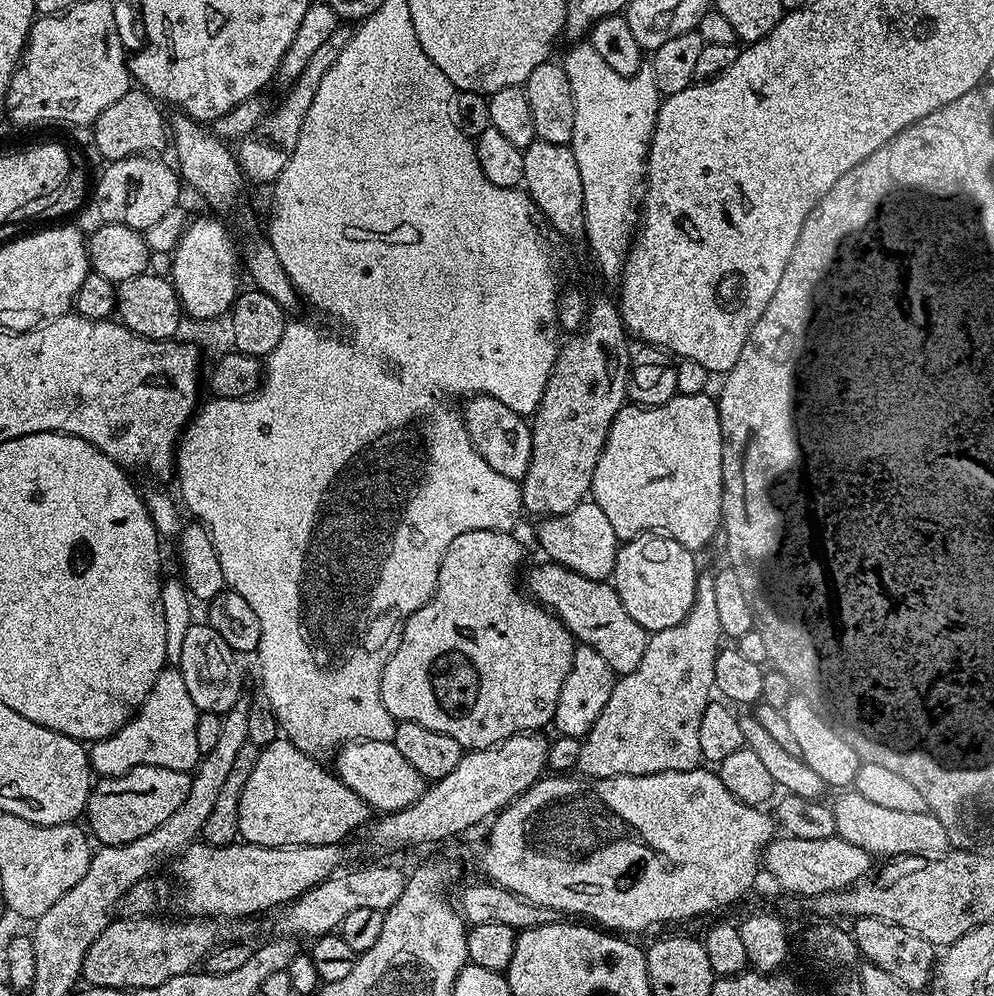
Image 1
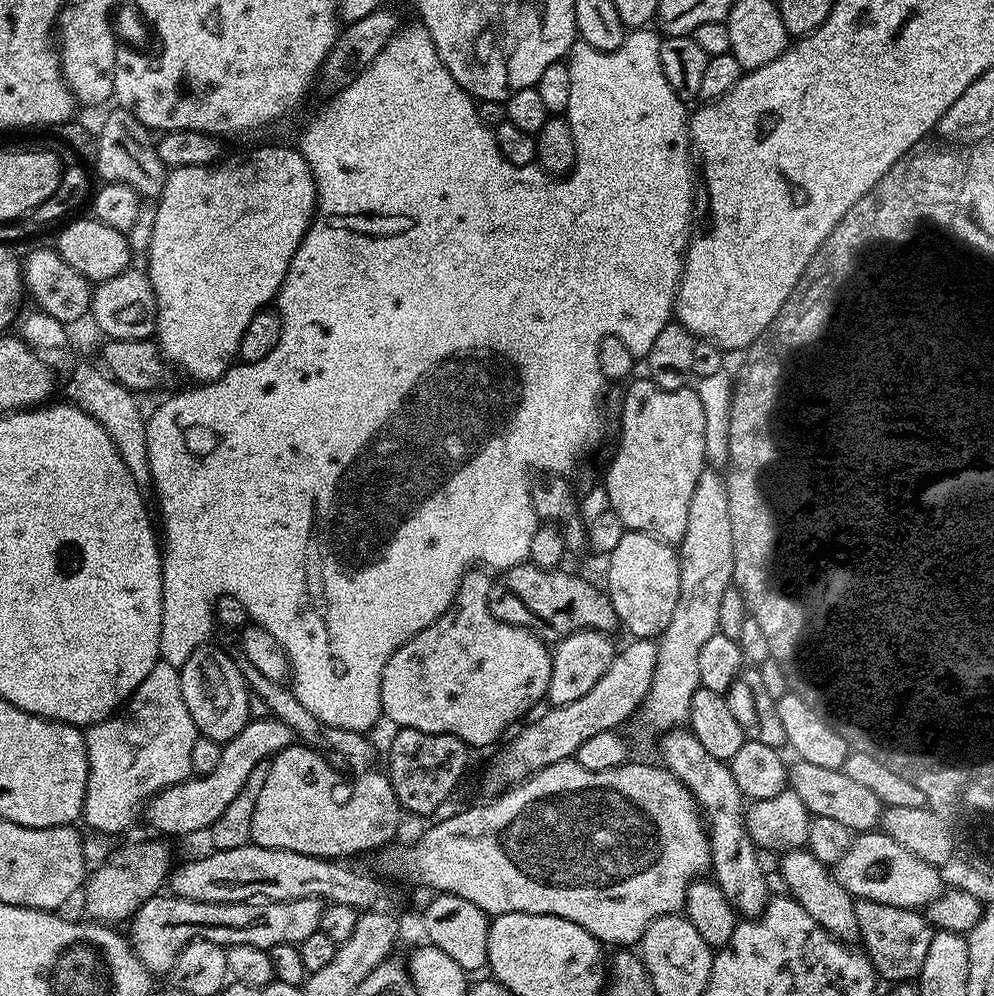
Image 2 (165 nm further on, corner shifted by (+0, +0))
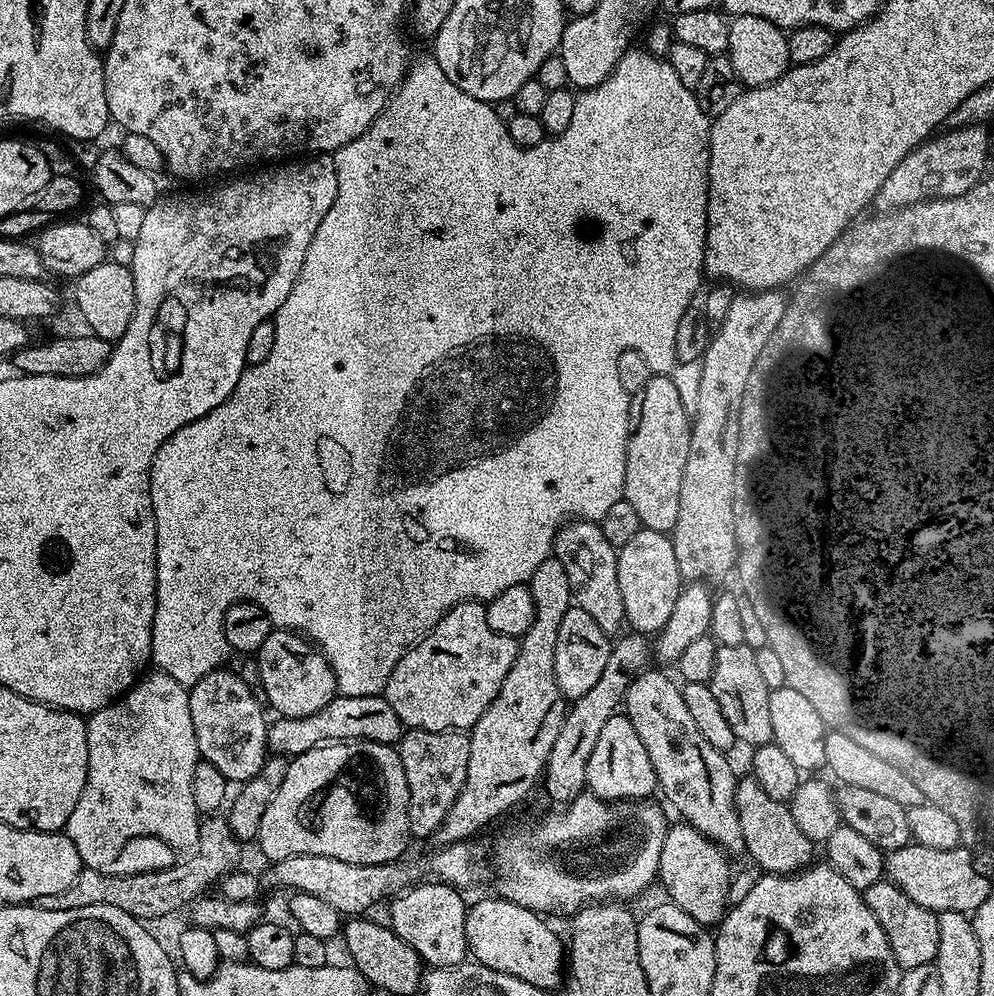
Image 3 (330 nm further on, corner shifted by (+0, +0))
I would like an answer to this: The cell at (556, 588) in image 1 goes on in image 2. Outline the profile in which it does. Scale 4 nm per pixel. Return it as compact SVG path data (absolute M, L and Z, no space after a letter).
M531 562L503 569L493 579L490 590L488 605L494 618L519 628L528 628L541 638L547 637L547 632L552 638L559 638L587 628L611 633L618 621L607 591L564 571L560 568L539 568Z

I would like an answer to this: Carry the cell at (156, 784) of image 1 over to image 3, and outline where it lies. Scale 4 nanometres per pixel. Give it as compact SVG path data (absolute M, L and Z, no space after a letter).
M337 694L318 714L310 714L306 718L290 718L282 716L271 721L268 730L268 746L275 755L287 756L289 758L302 754L311 748L319 748L322 744L343 744L346 740L369 740L379 744L399 745L400 737L406 729L398 714L394 714L394 706L383 694L379 696L341 696Z

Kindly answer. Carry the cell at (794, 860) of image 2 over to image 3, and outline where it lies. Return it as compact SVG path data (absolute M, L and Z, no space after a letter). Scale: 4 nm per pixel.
M750 774L742 776L736 783L735 806L738 814L739 830L745 853L763 873L769 875L792 875L813 863L812 850L814 844L796 824L789 805L770 797L761 789L761 784Z

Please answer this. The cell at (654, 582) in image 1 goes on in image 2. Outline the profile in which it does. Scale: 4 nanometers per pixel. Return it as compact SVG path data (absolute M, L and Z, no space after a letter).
M625 531L624 537L614 546L612 552L607 553L608 584L606 591L610 602L616 611L617 621L629 633L629 637L638 640L650 640L659 637L661 632L670 626L670 618L674 618L674 606L678 606L680 593L680 557L677 549L666 540L659 540L648 532Z

